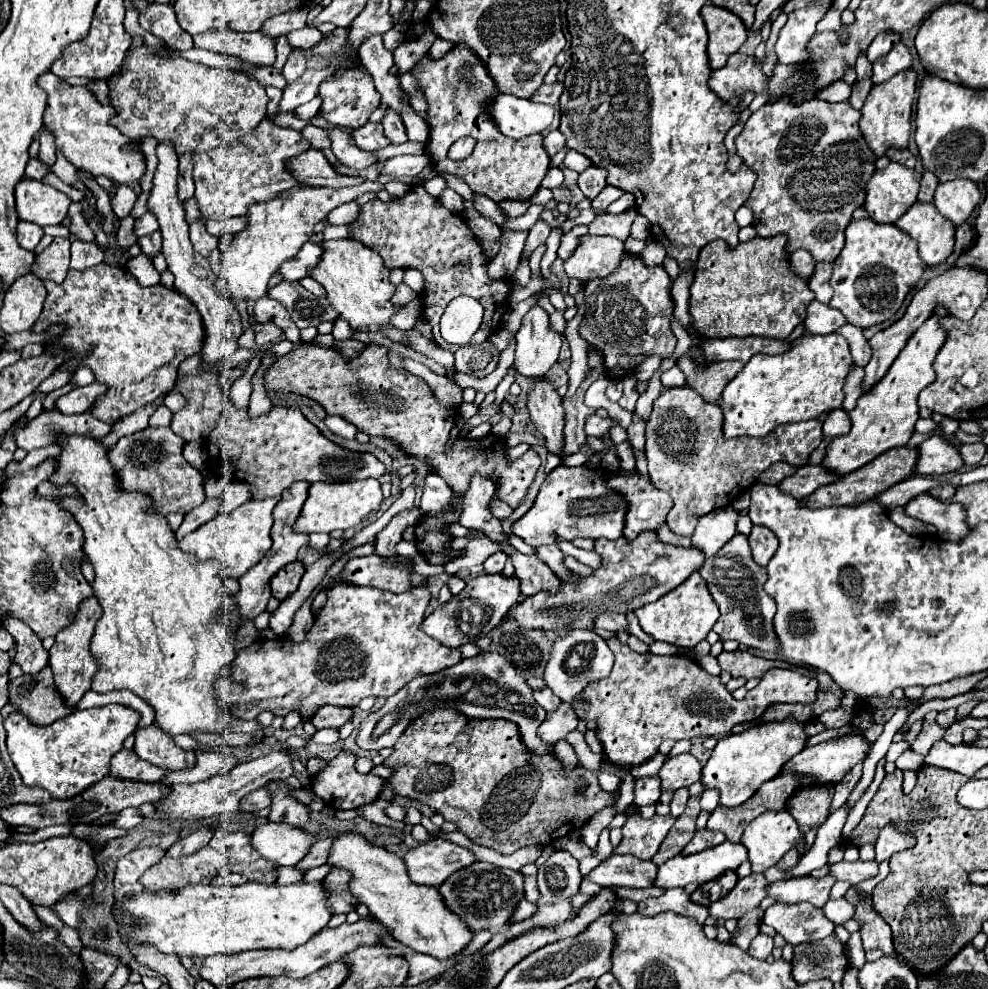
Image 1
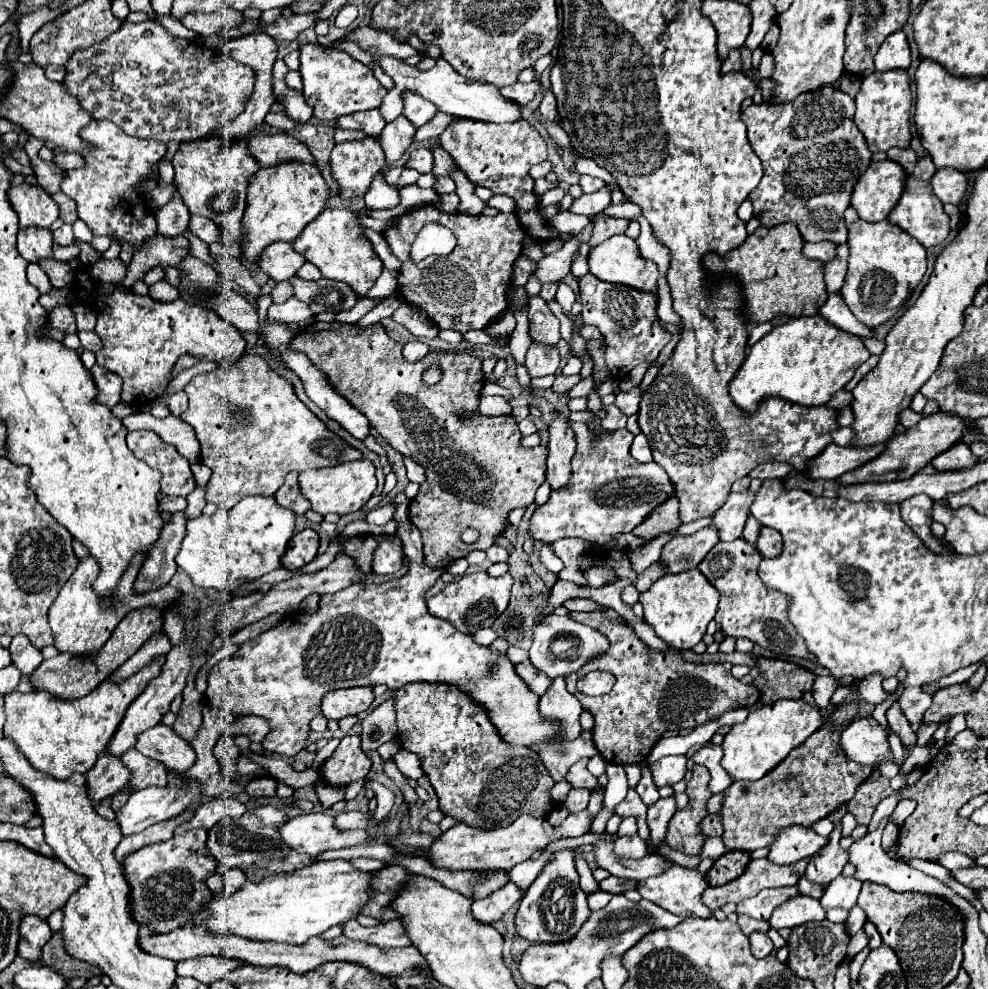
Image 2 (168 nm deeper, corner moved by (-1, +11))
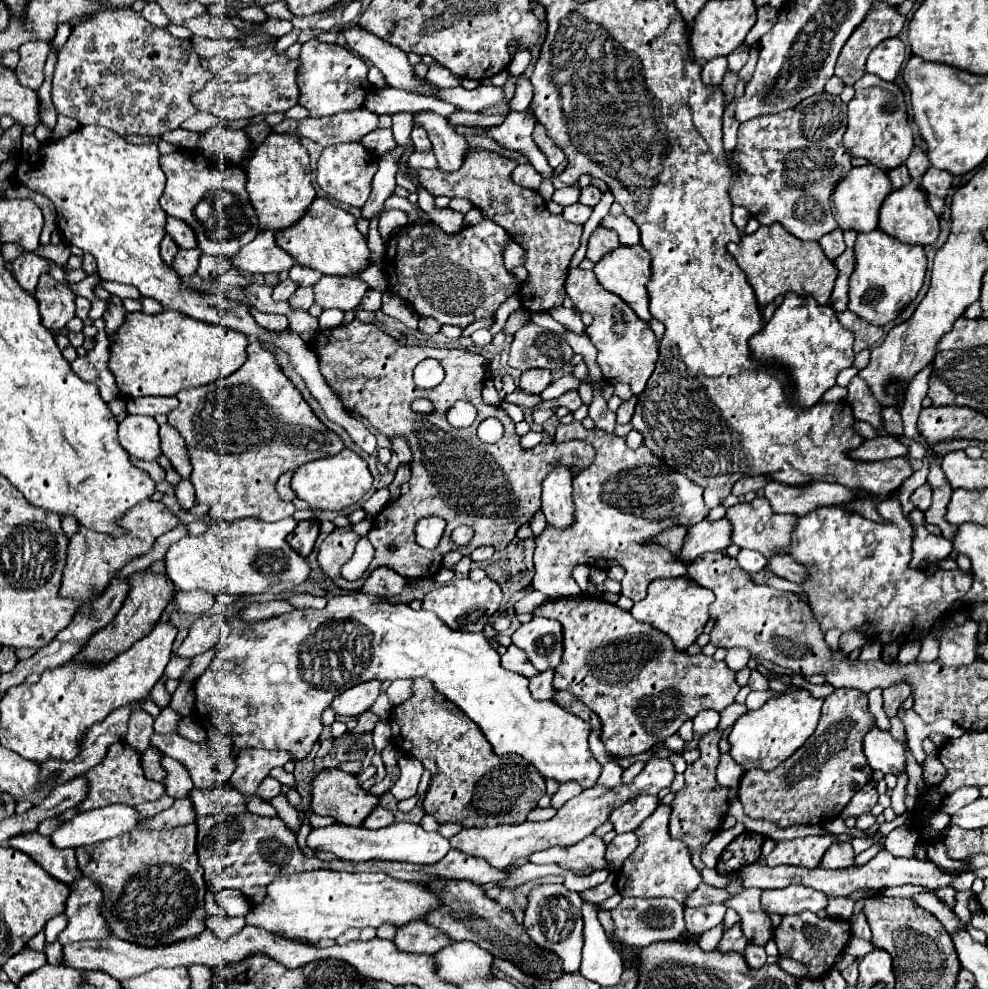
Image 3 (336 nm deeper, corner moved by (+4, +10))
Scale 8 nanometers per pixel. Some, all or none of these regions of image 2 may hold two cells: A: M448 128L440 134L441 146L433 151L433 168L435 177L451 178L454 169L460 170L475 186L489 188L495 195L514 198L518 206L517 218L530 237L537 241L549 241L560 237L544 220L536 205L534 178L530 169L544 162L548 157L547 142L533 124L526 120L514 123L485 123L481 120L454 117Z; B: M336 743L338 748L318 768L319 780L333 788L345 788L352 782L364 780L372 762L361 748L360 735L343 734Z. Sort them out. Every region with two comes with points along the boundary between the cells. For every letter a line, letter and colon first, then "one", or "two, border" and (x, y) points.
A: two, border (440, 147), (451, 156), (458, 168)
B: one

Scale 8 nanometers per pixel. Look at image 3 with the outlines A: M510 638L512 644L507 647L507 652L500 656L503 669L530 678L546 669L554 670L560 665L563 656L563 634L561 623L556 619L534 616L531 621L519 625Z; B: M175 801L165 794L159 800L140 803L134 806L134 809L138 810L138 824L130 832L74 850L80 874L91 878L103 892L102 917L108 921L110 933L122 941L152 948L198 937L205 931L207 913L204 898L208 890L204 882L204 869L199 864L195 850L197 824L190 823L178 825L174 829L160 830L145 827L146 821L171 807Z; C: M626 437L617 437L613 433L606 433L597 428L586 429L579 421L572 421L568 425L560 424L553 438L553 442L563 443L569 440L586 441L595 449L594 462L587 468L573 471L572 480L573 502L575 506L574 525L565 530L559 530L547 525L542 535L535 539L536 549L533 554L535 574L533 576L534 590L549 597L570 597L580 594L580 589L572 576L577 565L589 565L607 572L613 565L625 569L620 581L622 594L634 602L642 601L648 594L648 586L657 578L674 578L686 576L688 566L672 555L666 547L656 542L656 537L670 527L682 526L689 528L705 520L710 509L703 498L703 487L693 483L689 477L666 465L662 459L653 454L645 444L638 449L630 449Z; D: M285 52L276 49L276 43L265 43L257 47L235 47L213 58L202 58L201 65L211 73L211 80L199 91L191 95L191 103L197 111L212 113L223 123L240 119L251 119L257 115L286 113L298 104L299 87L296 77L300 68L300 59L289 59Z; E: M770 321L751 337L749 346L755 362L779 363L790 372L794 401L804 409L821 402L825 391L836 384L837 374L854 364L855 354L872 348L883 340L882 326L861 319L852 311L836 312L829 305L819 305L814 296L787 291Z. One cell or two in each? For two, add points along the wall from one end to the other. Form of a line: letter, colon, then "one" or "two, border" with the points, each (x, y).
A: two, border (512, 644), (514, 643), (518, 646), (539, 671)
B: one
C: one
D: one
E: two, border (837, 312), (836, 316), (840, 323), (853, 335), (852, 349), (854, 354)

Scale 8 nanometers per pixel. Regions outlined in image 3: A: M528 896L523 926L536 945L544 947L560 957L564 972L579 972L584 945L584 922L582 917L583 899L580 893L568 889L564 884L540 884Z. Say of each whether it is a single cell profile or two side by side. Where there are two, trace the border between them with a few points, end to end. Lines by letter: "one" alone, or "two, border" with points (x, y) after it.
A: one

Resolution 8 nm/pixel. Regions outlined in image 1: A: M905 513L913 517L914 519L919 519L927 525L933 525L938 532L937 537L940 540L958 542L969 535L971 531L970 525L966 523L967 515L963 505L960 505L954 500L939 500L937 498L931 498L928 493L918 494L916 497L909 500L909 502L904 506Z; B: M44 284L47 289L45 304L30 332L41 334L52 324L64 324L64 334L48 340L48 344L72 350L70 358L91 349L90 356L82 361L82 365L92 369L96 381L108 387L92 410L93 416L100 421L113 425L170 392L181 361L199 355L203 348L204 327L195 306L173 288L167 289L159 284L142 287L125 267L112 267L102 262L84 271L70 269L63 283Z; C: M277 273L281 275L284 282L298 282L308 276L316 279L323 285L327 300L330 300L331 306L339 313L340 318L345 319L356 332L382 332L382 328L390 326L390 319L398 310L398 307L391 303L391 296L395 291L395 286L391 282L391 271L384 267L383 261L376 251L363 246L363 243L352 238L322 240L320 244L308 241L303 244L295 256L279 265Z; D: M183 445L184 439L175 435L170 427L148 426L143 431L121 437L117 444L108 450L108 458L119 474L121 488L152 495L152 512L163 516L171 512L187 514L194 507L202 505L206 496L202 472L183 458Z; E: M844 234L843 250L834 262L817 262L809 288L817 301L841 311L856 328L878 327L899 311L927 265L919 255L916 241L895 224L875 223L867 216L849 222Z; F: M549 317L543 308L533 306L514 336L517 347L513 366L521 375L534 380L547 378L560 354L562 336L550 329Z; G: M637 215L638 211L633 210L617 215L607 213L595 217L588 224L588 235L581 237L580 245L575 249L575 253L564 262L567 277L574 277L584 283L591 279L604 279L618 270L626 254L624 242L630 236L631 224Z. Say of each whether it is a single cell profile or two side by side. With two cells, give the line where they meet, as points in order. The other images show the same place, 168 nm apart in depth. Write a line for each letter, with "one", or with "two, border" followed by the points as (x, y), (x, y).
A: one
B: one
C: two, border (320, 243), (322, 252), (318, 260), (308, 271), (308, 275)
D: one
E: two, border (834, 262), (829, 280), (833, 293), (830, 301), (827, 303)
F: one
G: two, border (588, 235), (608, 235), (624, 241)

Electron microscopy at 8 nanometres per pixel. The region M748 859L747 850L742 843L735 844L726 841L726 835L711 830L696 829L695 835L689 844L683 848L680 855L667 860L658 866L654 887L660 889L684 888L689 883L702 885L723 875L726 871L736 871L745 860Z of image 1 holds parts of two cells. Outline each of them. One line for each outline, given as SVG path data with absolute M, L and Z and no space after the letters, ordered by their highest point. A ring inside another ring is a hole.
M707 828L696 829L694 837L683 848L682 854L692 855L693 853L699 853L699 851L703 851L704 849L720 845L725 840L726 835L724 833L707 830Z
M725 840L724 843L699 851L699 853L693 853L692 855L680 854L667 860L663 865L658 866L654 887L666 890L684 888L689 883L702 885L707 881L716 879L719 875L723 875L723 872L736 871L739 865L747 859L747 850L742 843L735 844Z

